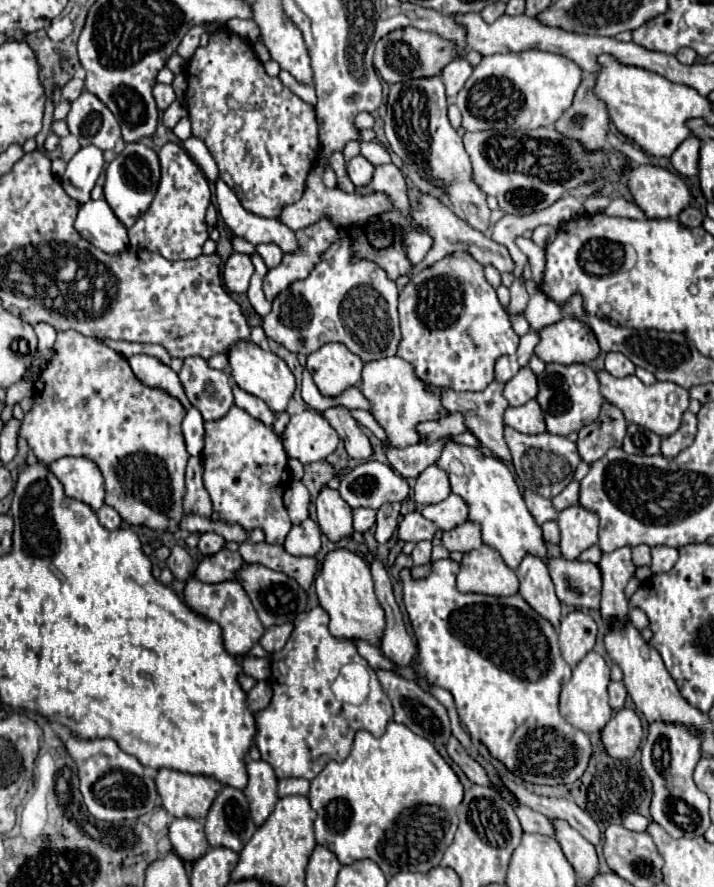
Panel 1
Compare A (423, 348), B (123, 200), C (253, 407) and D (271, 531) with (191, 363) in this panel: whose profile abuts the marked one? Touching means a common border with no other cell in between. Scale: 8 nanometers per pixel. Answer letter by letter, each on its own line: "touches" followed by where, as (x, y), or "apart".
A: apart
B: apart
C: touches (232, 393)
D: touches (221, 417)

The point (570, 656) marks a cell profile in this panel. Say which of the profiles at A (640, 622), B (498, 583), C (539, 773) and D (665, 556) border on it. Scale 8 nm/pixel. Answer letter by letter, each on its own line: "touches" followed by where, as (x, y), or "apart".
A: apart
B: apart
C: touches (563, 657)
D: apart

